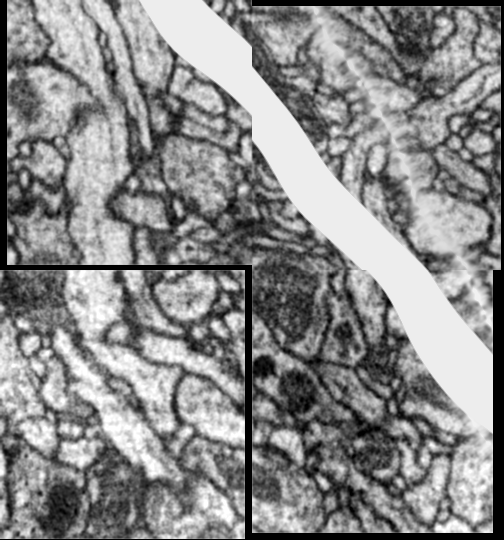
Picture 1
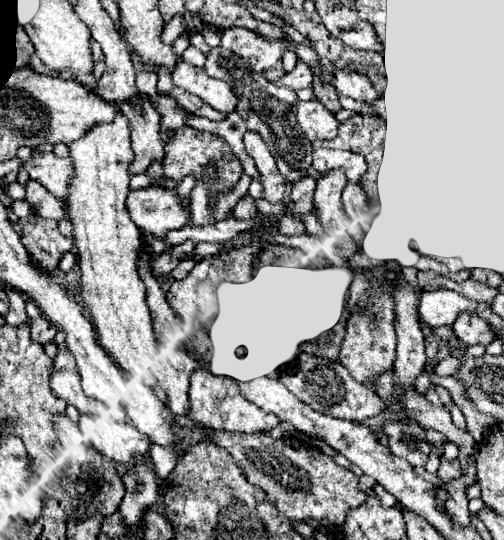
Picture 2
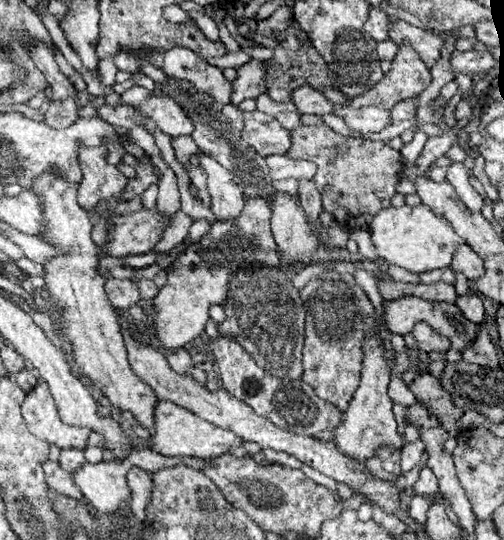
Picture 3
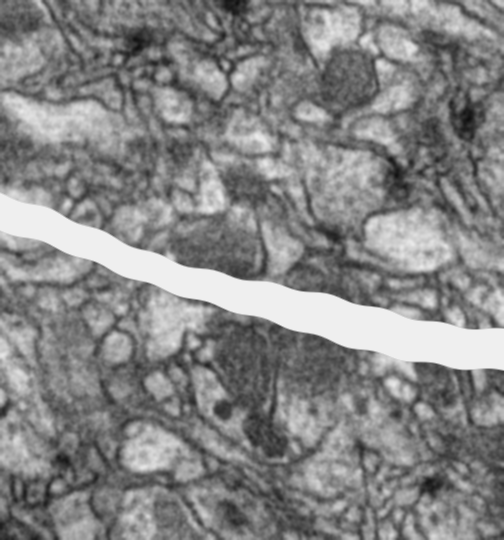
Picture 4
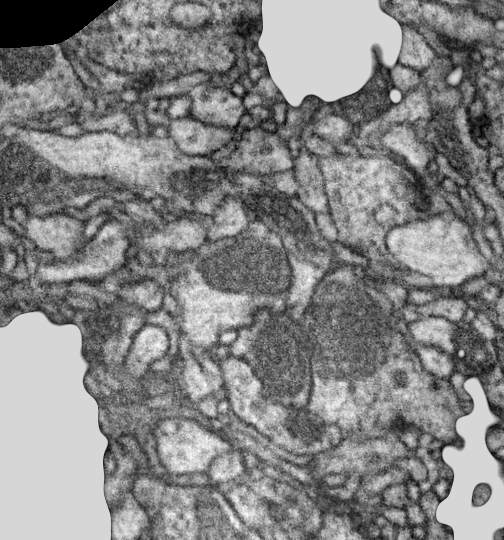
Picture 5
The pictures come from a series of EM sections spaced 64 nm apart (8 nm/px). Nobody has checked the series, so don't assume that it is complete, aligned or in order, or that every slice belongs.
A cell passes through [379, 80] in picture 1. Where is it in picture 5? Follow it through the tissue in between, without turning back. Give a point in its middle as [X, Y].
[403, 140]

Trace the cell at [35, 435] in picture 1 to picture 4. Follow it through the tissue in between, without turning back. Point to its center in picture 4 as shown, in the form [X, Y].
[33, 517]

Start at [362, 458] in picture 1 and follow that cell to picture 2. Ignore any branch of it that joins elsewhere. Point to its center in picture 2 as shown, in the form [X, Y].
[408, 441]

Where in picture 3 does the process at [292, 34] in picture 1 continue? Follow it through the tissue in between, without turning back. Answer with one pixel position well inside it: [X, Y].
[182, 64]

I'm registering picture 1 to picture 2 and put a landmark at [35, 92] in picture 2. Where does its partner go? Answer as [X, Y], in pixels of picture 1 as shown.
[45, 82]

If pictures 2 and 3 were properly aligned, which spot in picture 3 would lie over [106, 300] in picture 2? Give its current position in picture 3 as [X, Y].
[76, 330]

